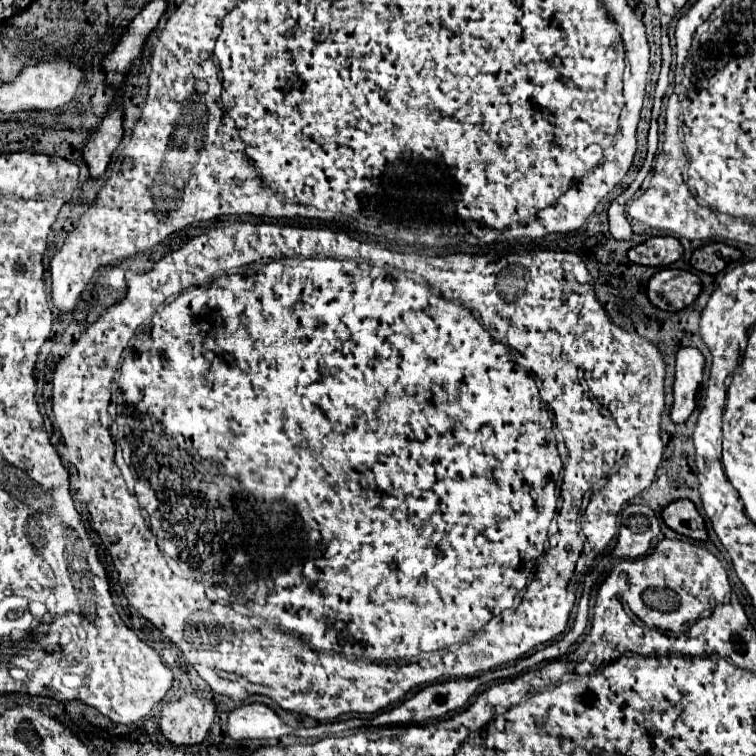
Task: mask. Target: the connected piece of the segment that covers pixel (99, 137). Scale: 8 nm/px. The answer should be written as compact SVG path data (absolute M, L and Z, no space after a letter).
M112 105L108 115L102 119L100 127L90 133L90 141L84 147L84 159L90 167L92 177L102 177L114 149L122 139L122 109Z

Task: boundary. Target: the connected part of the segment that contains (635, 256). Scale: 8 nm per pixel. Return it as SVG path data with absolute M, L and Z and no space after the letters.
M648 237L628 251L632 263L650 267L668 267L676 263L684 253L684 247L674 237Z

